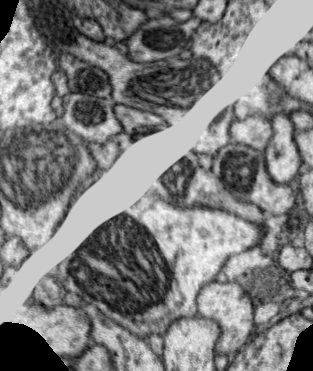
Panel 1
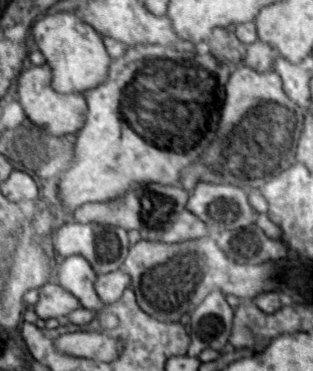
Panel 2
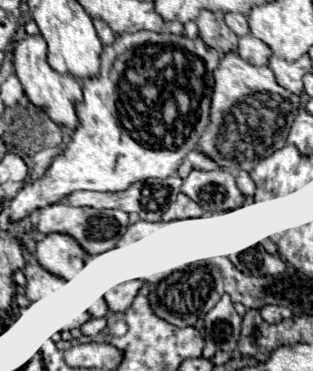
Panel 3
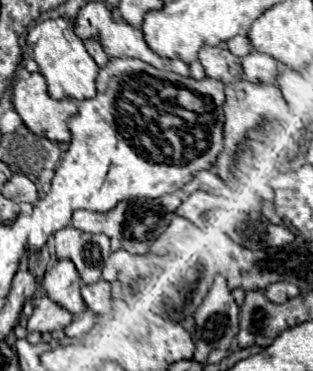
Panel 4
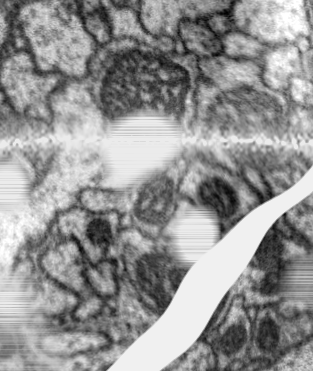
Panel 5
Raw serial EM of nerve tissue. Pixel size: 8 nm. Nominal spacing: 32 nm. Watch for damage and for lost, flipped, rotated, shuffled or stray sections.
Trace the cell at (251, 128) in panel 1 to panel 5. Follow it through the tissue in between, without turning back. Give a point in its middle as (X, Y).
(102, 279)

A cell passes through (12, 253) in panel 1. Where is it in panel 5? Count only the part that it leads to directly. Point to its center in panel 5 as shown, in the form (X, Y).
(240, 46)

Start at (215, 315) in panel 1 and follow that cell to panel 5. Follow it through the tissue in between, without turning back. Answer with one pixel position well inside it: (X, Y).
(27, 92)

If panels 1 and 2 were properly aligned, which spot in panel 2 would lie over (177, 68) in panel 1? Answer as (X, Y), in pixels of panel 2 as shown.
(184, 302)

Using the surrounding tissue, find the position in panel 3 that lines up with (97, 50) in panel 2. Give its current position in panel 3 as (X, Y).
(87, 32)

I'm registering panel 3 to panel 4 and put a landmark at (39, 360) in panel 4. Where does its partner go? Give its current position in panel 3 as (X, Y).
(61, 357)

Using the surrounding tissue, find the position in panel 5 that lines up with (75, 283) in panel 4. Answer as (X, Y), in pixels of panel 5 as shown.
(80, 262)

